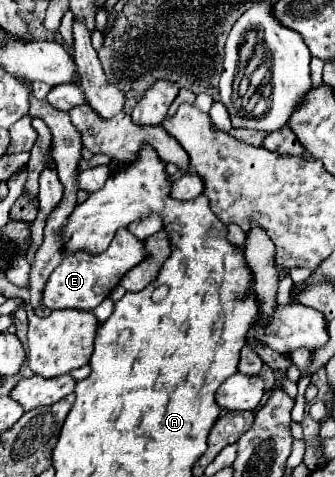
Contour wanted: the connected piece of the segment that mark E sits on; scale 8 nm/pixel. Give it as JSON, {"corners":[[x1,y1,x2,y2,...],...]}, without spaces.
{"corners":[[119,229,115,233,115,239,111,241,109,249,99,255,91,255,87,251,75,251,63,259,63,263,51,273,45,291,43,291,43,305,49,309,83,309,91,311,95,309,109,293,111,289,121,281,121,277,133,269,137,263,145,257,145,247,141,241,137,241,127,229]]}

